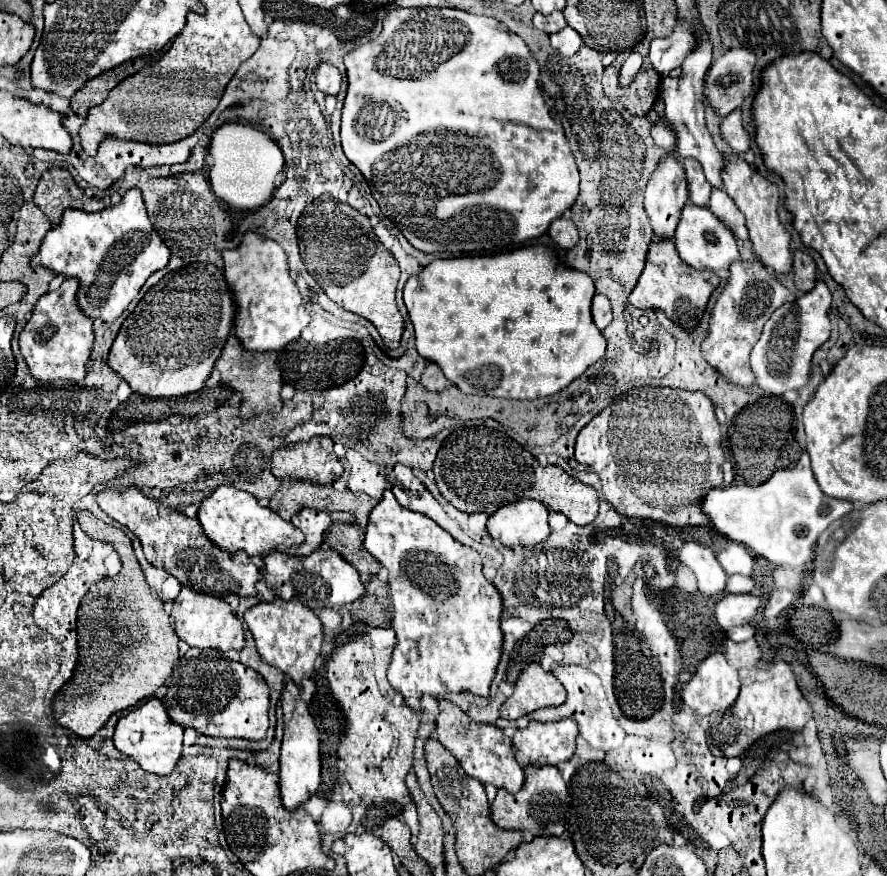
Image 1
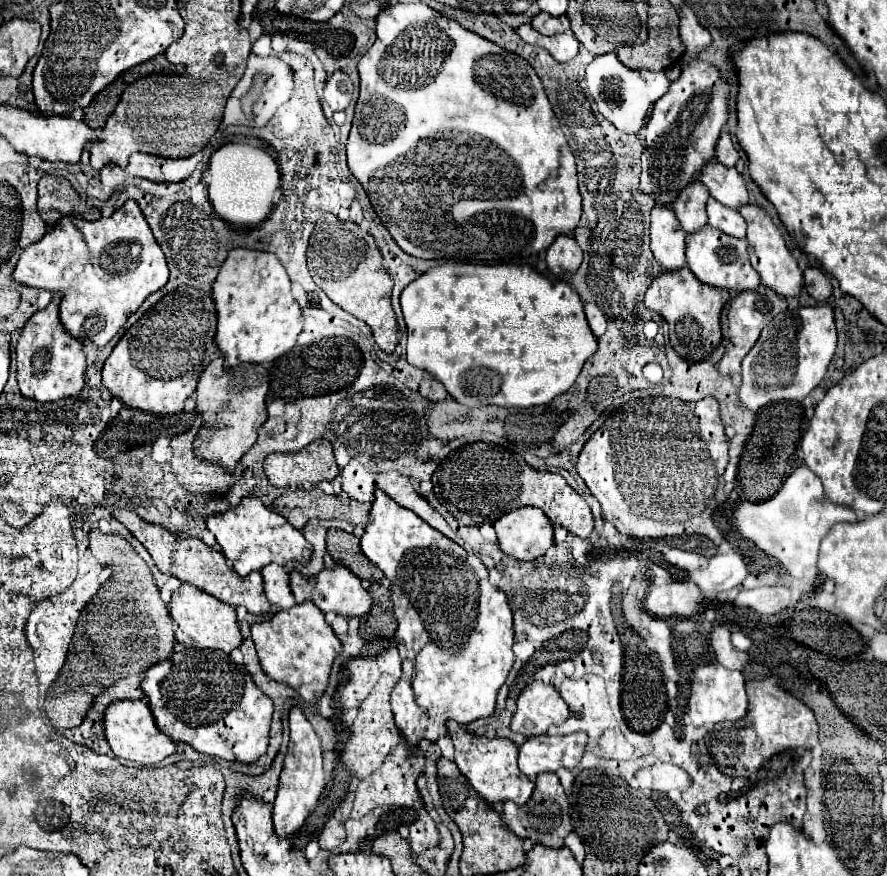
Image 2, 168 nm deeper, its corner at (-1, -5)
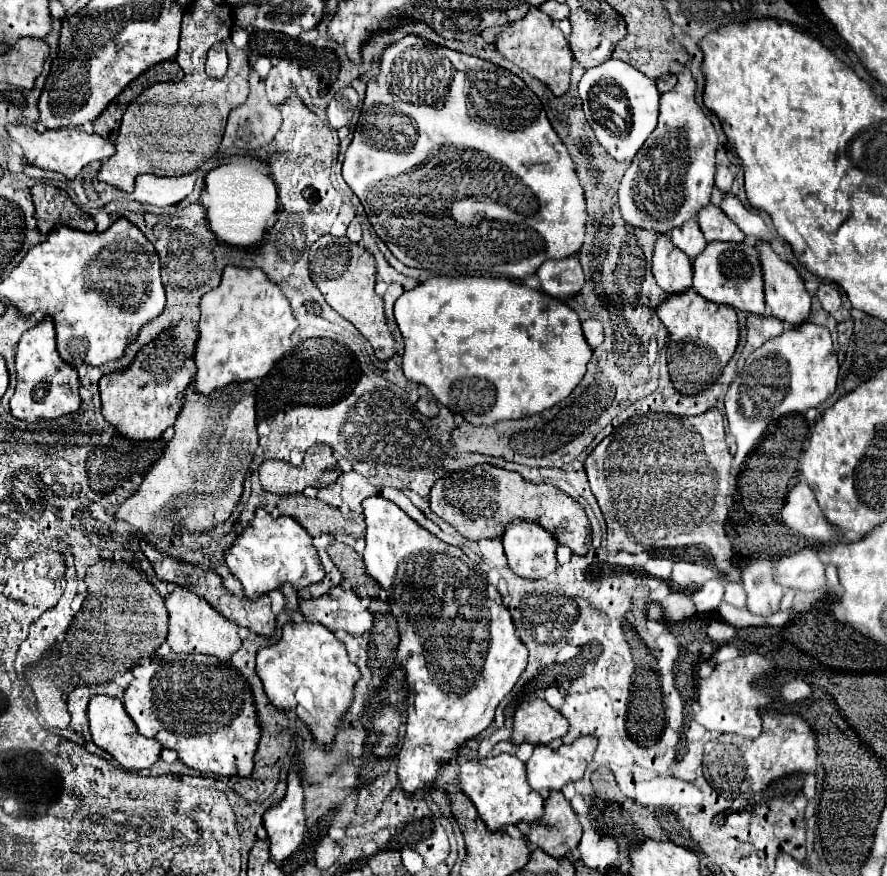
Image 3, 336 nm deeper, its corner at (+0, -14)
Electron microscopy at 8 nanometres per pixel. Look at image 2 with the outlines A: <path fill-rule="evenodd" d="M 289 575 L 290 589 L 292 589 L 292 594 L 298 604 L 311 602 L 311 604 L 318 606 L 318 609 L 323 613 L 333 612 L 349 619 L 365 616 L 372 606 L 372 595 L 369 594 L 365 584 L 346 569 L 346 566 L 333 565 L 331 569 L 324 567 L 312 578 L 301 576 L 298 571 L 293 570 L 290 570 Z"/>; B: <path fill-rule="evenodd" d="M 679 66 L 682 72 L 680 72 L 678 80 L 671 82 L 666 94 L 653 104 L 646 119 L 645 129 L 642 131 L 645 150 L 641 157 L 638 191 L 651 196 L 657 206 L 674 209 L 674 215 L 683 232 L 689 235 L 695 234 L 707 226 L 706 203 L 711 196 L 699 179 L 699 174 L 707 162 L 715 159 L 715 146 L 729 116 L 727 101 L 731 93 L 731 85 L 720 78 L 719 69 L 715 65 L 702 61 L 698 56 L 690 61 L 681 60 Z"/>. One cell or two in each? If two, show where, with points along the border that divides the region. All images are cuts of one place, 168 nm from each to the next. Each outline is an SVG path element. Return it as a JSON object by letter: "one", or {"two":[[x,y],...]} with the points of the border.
{"A":"one","B":{"two":[[698,179],[696,178],[692,181],[677,196],[671,207]]}}

